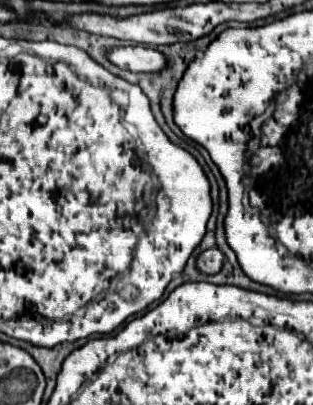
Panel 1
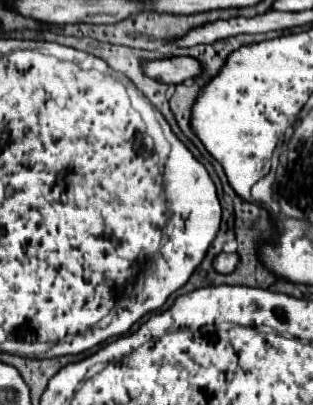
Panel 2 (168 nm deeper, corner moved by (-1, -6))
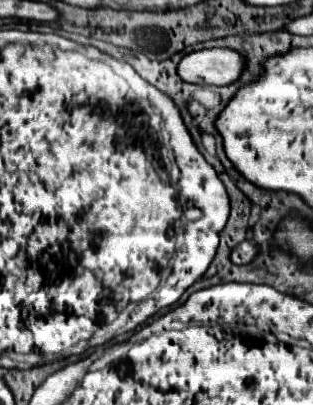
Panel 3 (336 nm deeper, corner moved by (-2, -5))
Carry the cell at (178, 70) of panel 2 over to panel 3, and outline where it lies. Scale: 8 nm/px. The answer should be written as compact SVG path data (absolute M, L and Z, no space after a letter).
M203 48L183 56L177 74L183 82L199 86L227 86L241 74L243 58L233 50Z

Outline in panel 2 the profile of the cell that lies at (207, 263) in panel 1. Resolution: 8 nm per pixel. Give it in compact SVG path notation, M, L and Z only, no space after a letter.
M220 253L216 259L214 259L214 269L218 273L232 273L238 265L238 253Z

